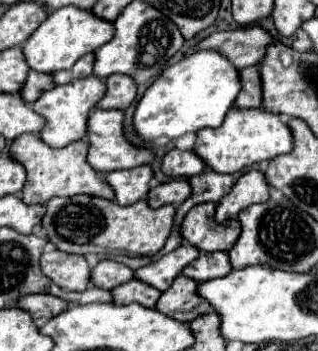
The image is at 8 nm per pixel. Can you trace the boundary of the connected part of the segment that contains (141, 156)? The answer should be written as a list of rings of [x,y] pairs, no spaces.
[[[95,109],[89,117],[89,163],[95,171],[99,173],[109,173],[115,169],[131,169],[131,167],[139,167],[143,163],[153,163],[155,153],[153,149],[147,147],[135,147],[125,131],[123,131],[123,111],[121,109]]]

